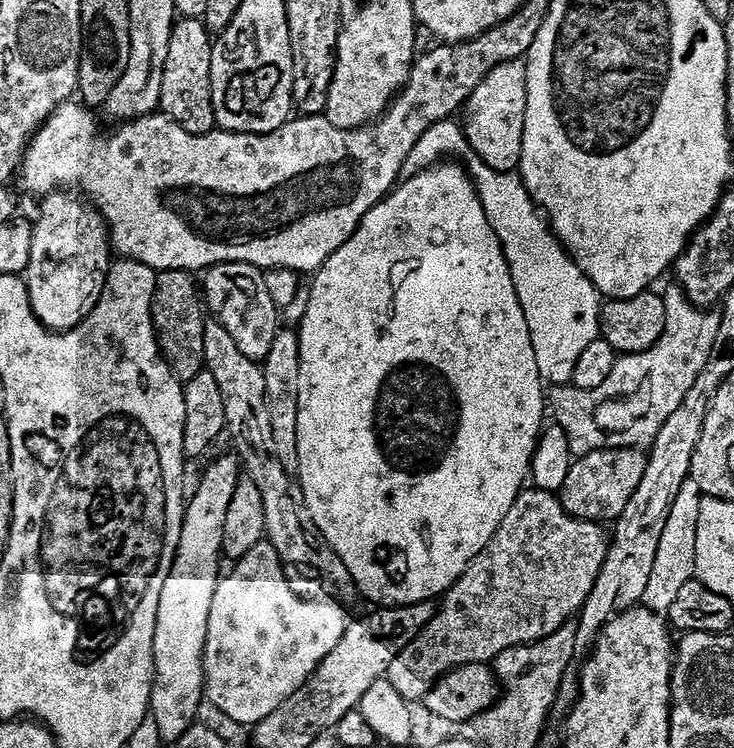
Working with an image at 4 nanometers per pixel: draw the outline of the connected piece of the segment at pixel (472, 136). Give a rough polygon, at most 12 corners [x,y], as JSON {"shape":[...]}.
{"shape":[[506,62],[462,109],[486,166],[520,166],[528,69]]}

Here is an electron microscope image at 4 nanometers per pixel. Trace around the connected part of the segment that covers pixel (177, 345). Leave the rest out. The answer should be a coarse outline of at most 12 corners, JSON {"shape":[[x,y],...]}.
{"shape":[[191,272],[152,296],[160,357],[186,385],[205,371],[206,308]]}

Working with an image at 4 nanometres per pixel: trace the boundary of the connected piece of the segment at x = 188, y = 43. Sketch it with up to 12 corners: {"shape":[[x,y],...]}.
{"shape":[[203,19],[172,25],[159,111],[182,130],[217,127]]}

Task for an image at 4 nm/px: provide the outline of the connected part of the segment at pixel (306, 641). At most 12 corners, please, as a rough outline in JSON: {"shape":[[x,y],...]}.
{"shape":[[261,542],[221,579],[204,694],[236,724],[302,690],[350,616]]}

